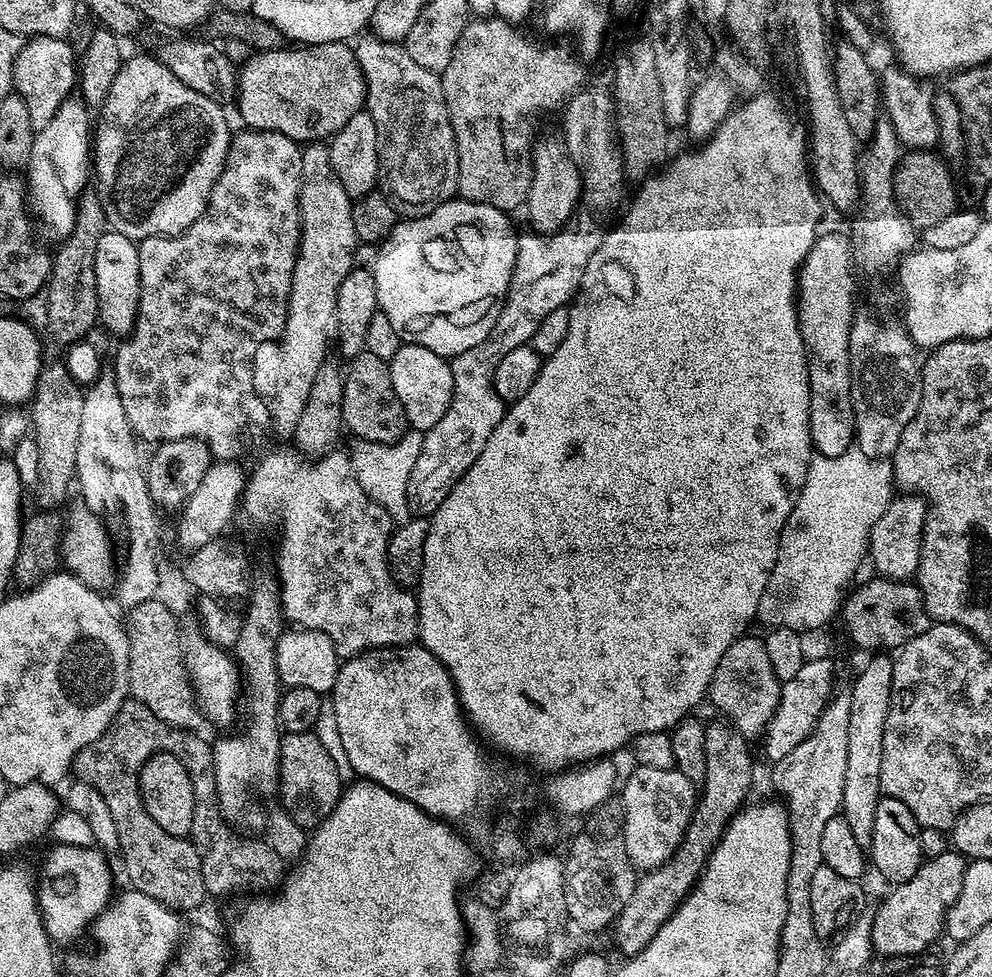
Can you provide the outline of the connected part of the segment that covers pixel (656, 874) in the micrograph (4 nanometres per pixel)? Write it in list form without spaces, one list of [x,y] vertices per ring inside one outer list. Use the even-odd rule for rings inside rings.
[[[709,723],[704,729],[706,778],[682,842],[676,847],[674,854],[670,854],[670,858],[662,862],[662,866],[647,869],[637,879],[634,894],[630,894],[630,902],[626,902],[626,906],[618,914],[614,931],[616,948],[621,952],[621,957],[637,956],[642,954],[642,950],[646,950],[646,946],[650,946],[650,938],[658,934],[660,927],[671,918],[684,897],[691,893],[708,863],[708,856],[716,848],[716,843],[749,799],[748,791],[752,788],[752,752],[748,749],[749,741],[727,723],[719,723]]]

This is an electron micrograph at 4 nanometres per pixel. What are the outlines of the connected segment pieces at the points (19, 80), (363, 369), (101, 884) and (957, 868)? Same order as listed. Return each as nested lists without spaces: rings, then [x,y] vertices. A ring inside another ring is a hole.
[[[33,36],[25,39],[22,50],[14,62],[12,86],[15,95],[21,96],[28,107],[33,129],[39,130],[54,118],[58,106],[73,95],[78,84],[78,56],[59,36]]]
[[[367,350],[362,351],[357,354],[357,356],[351,357],[350,363],[352,365],[347,365],[345,374],[344,374],[344,394],[342,396],[342,418],[344,419],[345,429],[350,433],[353,432],[353,437],[356,440],[369,440],[375,444],[393,444],[398,442],[403,438],[405,432],[409,431],[408,419],[406,414],[402,410],[402,402],[398,402],[398,394],[394,394],[394,382],[390,382],[390,370],[388,369],[388,361],[383,360],[382,358],[376,357],[374,354],[370,354]]]
[[[53,843],[44,856],[44,869],[38,880],[40,913],[46,934],[57,945],[76,940],[108,907],[113,899],[112,868],[96,846]]]
[[[950,850],[946,854],[938,854],[938,858],[933,860],[925,859],[924,863],[920,865],[918,874],[914,874],[914,878],[895,885],[884,905],[877,912],[874,912],[872,919],[873,953],[877,957],[892,956],[891,958],[918,956],[927,953],[931,949],[928,947],[945,931],[948,911],[950,906],[954,906],[954,902],[962,890],[962,878],[966,878],[968,865],[969,861],[961,856],[959,852]]]

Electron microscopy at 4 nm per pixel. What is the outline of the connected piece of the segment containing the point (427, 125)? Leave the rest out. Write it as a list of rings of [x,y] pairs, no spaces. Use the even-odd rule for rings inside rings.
[[[375,34],[361,35],[355,41],[354,51],[364,75],[366,110],[376,123],[378,191],[389,200],[394,211],[401,217],[415,218],[430,214],[438,206],[453,199],[458,192],[456,139],[446,110],[439,75],[418,66],[418,62],[411,60],[399,43],[381,40]]]

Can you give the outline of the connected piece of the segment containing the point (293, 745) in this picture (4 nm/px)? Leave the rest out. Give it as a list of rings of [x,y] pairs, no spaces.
[[[315,731],[287,733],[280,741],[280,791],[282,807],[305,830],[315,830],[336,809],[342,795],[342,781],[334,759],[322,746]]]

